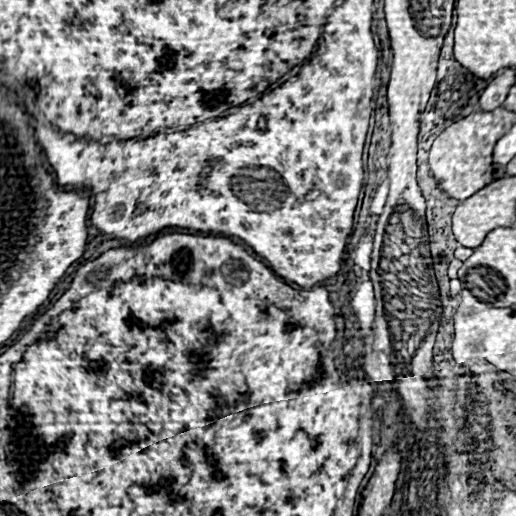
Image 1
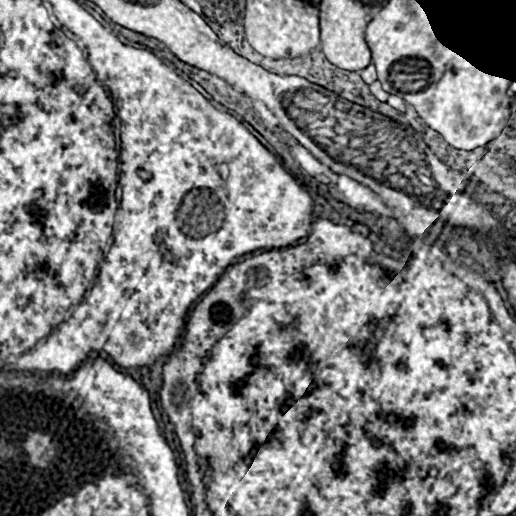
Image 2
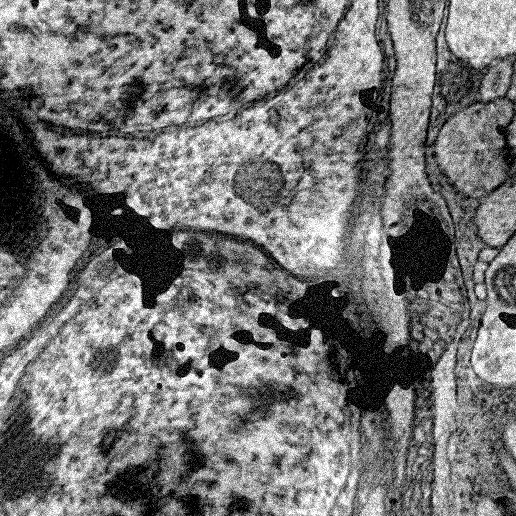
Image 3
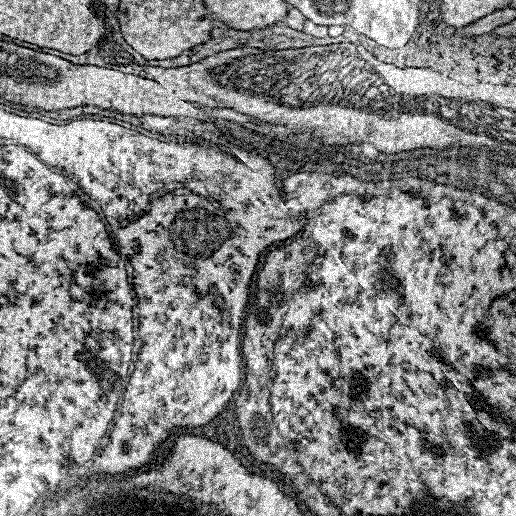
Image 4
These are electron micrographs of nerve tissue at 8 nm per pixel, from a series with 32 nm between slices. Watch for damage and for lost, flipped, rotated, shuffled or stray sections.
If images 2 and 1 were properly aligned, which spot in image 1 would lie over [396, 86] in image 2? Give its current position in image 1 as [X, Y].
[467, 279]

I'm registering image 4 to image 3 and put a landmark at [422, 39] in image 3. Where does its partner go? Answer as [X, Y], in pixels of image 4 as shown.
[73, 78]

